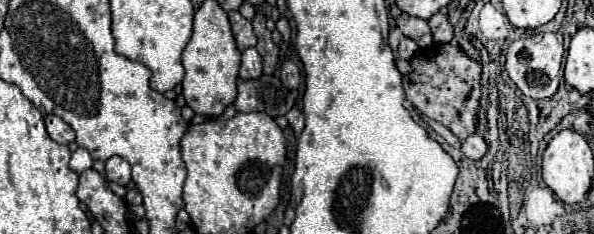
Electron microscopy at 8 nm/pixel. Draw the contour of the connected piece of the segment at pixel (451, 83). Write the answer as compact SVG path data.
M432 44L412 58L412 72L404 76L406 98L414 108L440 124L448 126L460 140L476 132L476 116L480 108L480 62L472 60L462 48L452 44Z

